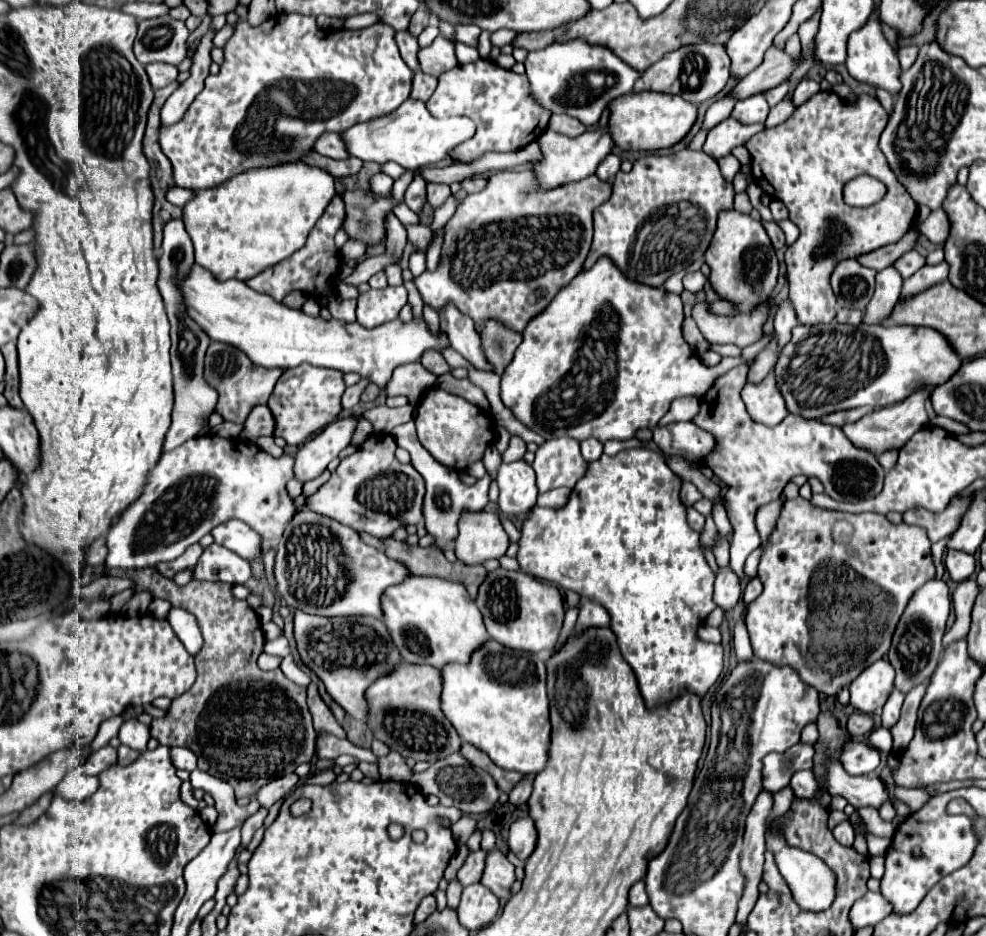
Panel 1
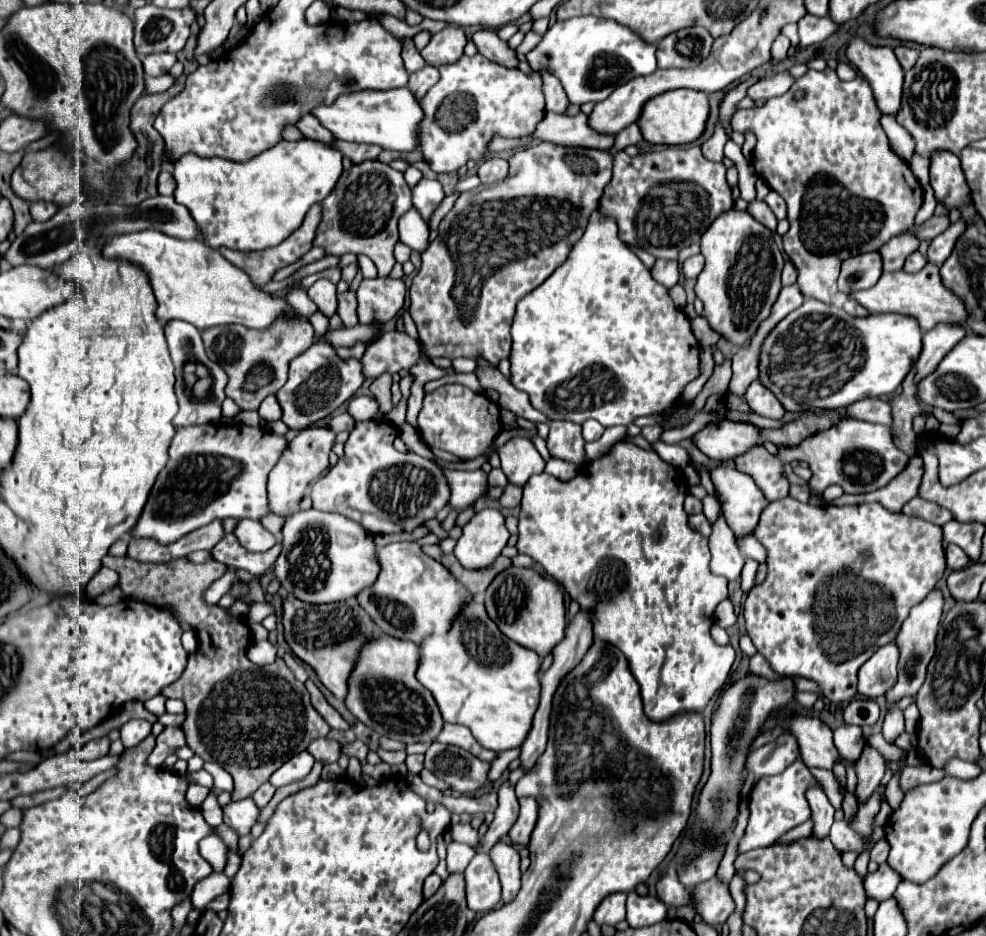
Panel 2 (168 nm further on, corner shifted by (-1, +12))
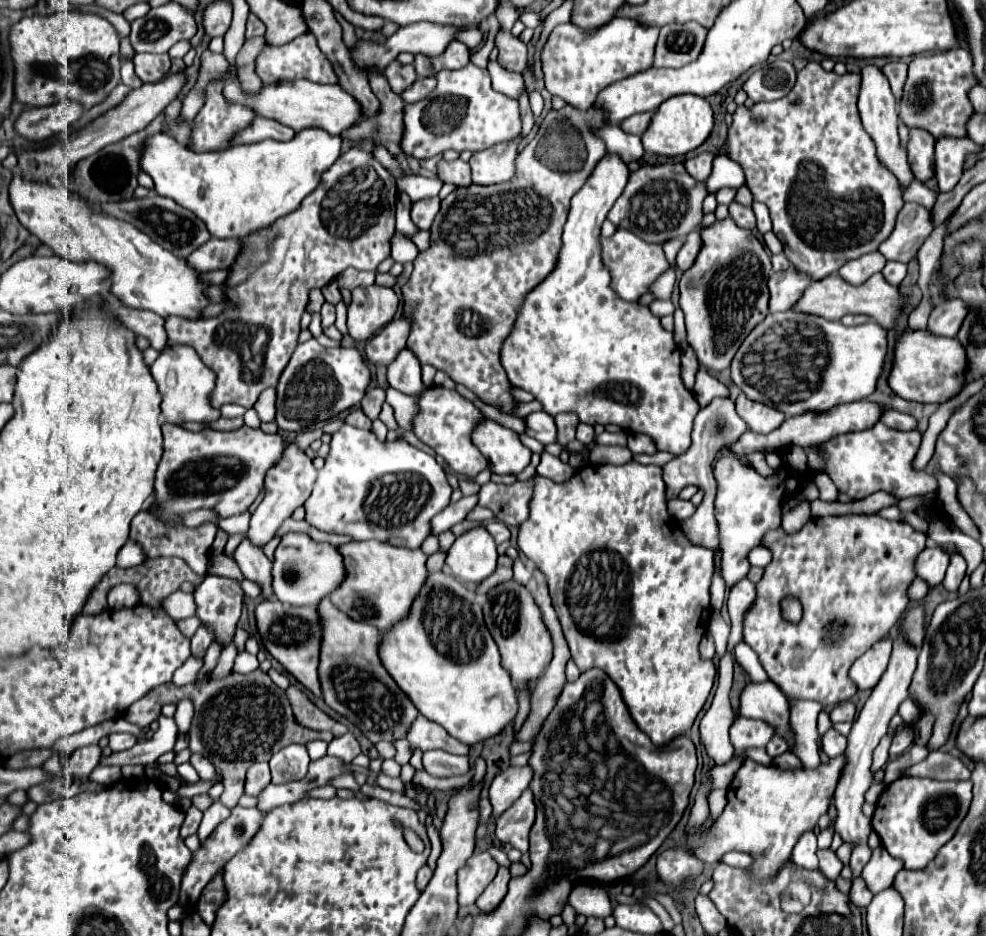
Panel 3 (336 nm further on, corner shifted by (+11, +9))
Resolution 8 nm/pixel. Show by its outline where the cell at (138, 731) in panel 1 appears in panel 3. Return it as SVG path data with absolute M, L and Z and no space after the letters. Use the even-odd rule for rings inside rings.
M111 734L109 736L109 748L113 752L121 752L121 750L129 750L131 746L137 744L137 738L133 734Z

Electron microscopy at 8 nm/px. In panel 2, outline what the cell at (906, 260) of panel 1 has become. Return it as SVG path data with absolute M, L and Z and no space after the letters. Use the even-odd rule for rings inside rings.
M915 251L915 253L911 253L909 257L907 257L907 261L905 261L905 267L903 267L903 271L909 271L909 273L915 273L915 271L919 271L919 269L923 269L925 267L925 263L927 263L927 259L919 253L919 251Z

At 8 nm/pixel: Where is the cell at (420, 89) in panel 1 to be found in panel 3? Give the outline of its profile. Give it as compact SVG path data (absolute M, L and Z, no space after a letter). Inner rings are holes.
M431 76L431 78L417 78L415 86L407 88L407 90L401 94L401 98L403 98L405 102L409 102L409 104L419 102L419 100L427 98L427 96L431 94L431 90L435 90L435 86L437 86L437 80L435 80L433 76Z

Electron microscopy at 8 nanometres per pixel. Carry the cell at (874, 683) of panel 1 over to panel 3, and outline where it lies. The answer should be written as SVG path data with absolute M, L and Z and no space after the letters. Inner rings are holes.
M883 638L883 640L875 642L861 658L857 658L853 662L849 676L857 684L859 690L873 688L879 682L879 678L887 670L887 664L891 658L891 646L893 646L893 640Z

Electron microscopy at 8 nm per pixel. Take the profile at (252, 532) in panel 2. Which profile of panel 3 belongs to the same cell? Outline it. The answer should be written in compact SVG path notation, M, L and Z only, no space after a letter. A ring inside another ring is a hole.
M243 540L235 550L235 562L239 564L243 576L261 586L261 596L271 598L271 560L263 554L263 550L255 550L249 540Z

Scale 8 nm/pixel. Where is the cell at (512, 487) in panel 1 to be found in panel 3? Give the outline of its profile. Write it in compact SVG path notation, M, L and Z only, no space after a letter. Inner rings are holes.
M483 418L473 434L473 444L491 462L489 470L495 474L519 474L531 458L531 450L521 444L519 434L503 424Z

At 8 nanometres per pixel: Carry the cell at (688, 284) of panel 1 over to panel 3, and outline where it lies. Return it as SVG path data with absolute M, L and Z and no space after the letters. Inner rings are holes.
M693 230L693 234L687 236L683 248L681 248L679 254L677 254L677 268L679 268L679 270L685 272L685 270L689 270L689 268L693 266L697 254L699 254L699 250L701 250L701 244L703 244L703 242L701 242L701 234L699 234L697 230Z

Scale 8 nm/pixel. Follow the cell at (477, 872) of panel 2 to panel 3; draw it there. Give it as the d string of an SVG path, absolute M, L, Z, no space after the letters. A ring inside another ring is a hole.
M489 852L473 854L459 870L459 906L473 906L479 894L491 884L499 864Z

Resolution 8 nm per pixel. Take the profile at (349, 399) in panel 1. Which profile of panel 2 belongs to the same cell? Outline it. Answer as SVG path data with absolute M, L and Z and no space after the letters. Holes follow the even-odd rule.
M385 331L371 343L361 359L363 377L375 379L381 373L397 373L419 361L419 345L407 333Z

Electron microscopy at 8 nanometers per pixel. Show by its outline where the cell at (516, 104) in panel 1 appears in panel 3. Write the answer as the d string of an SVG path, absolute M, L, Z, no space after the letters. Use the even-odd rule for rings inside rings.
M467 64L459 70L441 70L437 74L437 88L423 102L405 106L405 134L403 150L419 160L441 156L453 148L457 152L479 152L491 142L513 138L521 130L519 106L513 98L507 98L491 88L491 76L487 70Z

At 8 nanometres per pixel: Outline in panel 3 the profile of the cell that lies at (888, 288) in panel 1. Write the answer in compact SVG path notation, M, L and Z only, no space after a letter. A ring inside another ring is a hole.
M907 202L899 212L897 226L891 238L887 238L883 246L879 246L879 252L887 260L897 260L907 264L911 258L915 258L917 250L921 248L925 238L933 232L933 228L935 226L931 212L919 204Z

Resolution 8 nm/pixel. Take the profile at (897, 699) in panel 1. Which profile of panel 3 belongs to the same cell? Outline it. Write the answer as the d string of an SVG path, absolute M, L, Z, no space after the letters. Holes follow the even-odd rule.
M887 734L879 746L873 750L873 764L871 764L871 772L875 774L877 770L881 770L887 762L889 762L889 746L891 746L891 734Z

